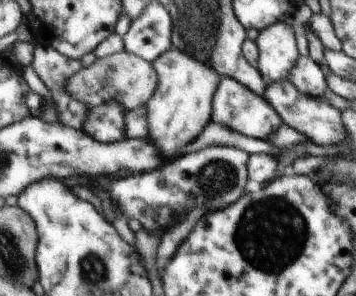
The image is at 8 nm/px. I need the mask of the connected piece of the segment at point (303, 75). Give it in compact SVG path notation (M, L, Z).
M300 55L289 69L288 81L303 94L318 99L323 98L322 94L327 87L319 65L311 58Z

